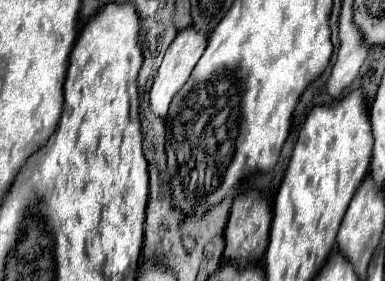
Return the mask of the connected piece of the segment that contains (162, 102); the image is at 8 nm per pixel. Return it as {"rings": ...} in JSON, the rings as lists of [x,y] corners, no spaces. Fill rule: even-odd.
{"rings":[[[190,26],[178,32],[174,42],[168,46],[150,90],[150,108],[156,116],[166,116],[170,100],[186,84],[192,68],[204,54],[206,42],[206,34]]]}

